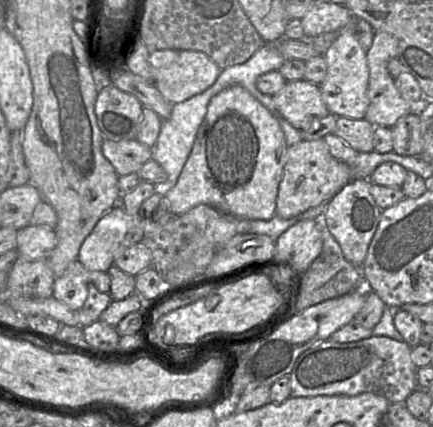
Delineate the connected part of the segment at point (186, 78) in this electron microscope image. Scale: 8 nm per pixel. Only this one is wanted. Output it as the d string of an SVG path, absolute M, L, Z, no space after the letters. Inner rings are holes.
M156 50L149 55L151 82L171 104L184 102L215 83L221 69L203 52L194 50Z

